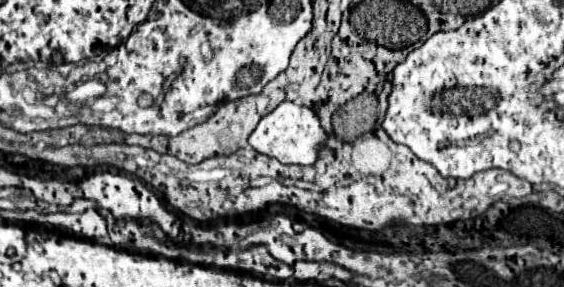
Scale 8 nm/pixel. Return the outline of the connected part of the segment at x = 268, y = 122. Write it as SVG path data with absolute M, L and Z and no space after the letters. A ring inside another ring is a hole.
M290 101L280 103L270 115L262 117L258 127L250 135L250 145L258 153L278 159L280 163L296 163L296 165L314 165L314 161L318 159L318 149L324 145L324 141L326 133L320 125L318 115L312 109L294 105Z

